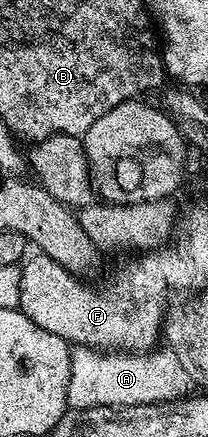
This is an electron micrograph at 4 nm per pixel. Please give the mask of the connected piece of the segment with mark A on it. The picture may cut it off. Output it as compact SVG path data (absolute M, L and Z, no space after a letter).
M74 346L70 355L67 405L72 409L95 406L143 406L179 400L183 396L188 396L192 387L188 371L182 366L177 353L170 347L159 347L150 353L131 354Z

